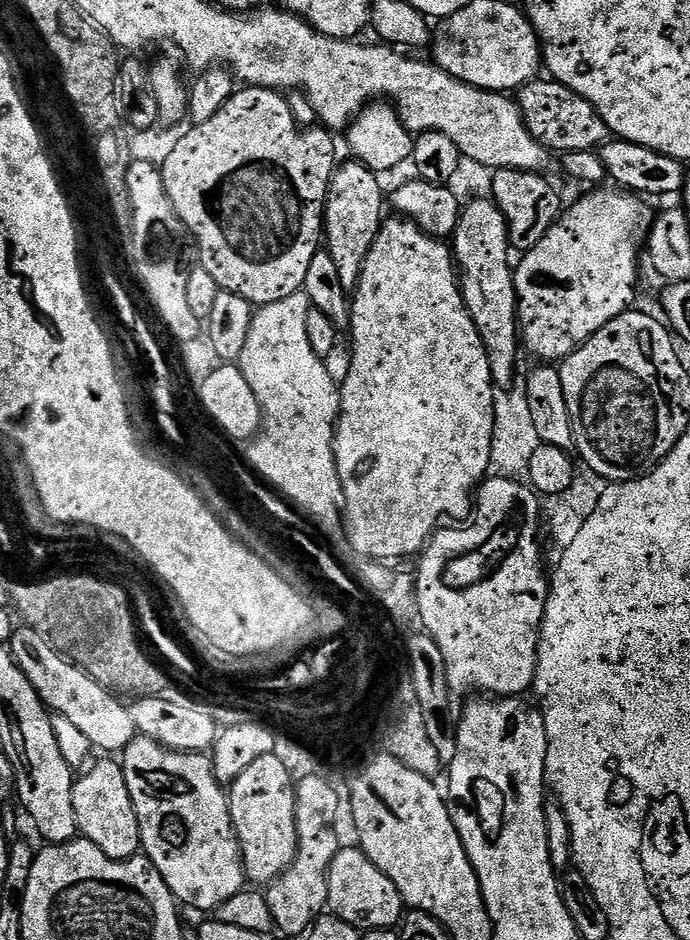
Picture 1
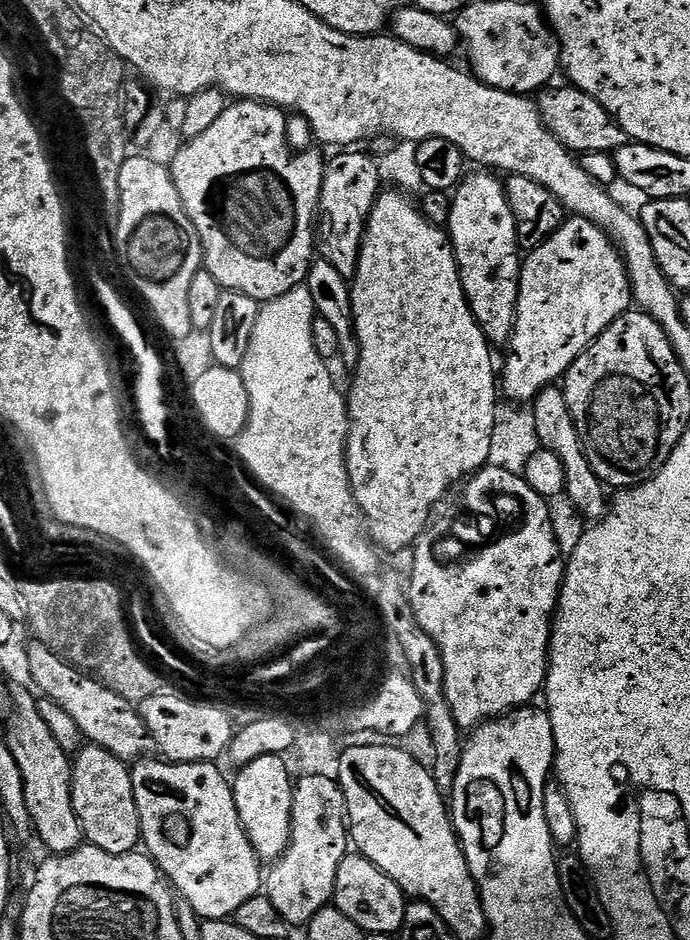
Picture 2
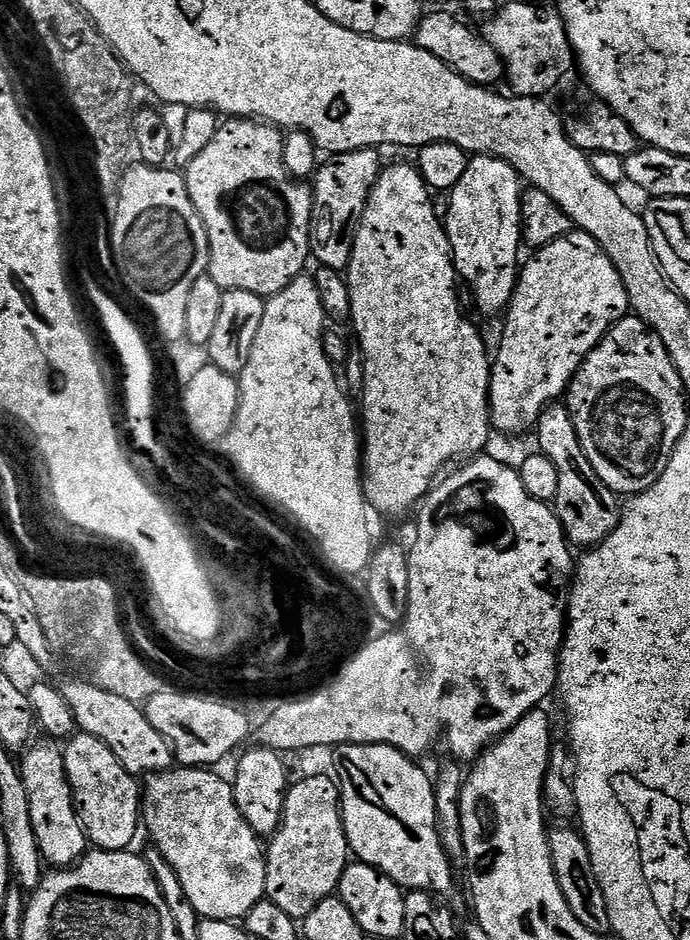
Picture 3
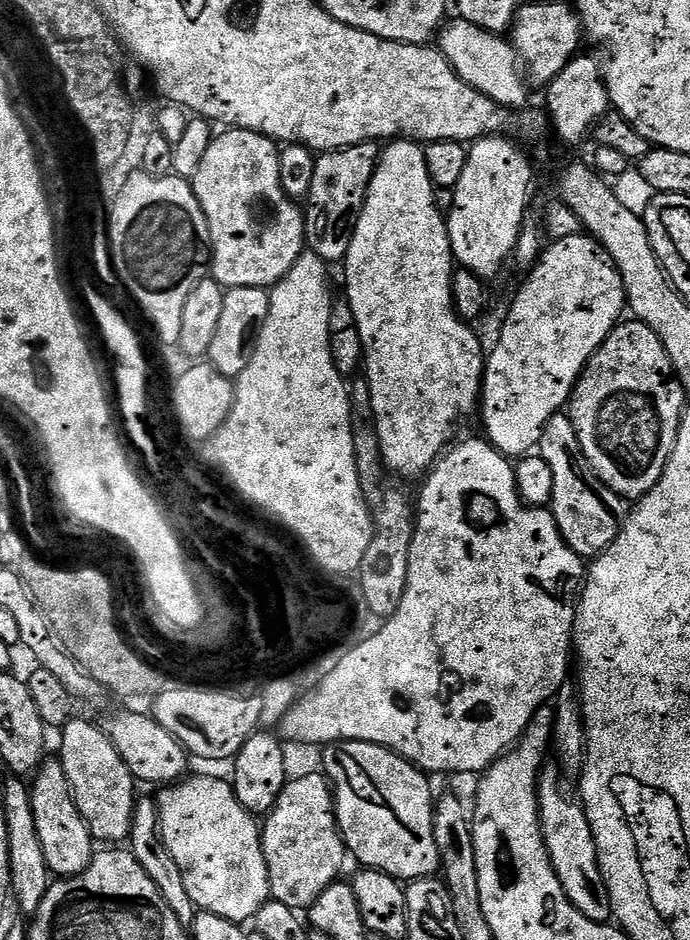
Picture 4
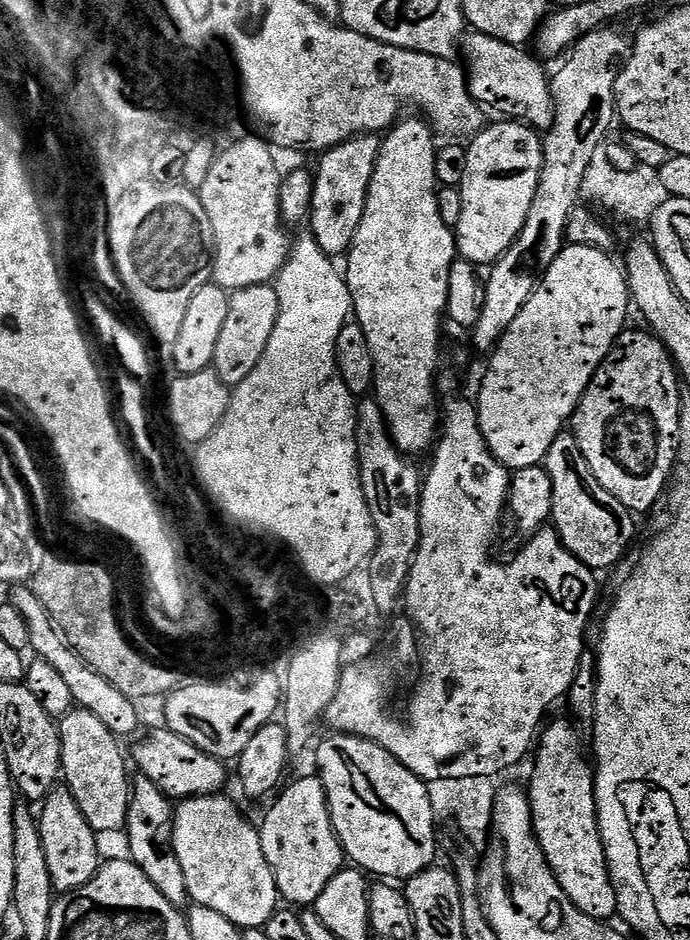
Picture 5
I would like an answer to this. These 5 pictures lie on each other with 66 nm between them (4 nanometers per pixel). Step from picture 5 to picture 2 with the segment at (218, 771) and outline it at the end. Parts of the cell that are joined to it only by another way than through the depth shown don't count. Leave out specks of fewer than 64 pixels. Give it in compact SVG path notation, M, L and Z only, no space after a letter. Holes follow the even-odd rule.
M32 642L27 645L33 682L41 697L58 702L74 722L78 722L81 737L89 745L105 748L110 754L125 762L135 762L150 747L150 737L137 705L131 700L114 694L87 672L79 671L56 656L45 644Z

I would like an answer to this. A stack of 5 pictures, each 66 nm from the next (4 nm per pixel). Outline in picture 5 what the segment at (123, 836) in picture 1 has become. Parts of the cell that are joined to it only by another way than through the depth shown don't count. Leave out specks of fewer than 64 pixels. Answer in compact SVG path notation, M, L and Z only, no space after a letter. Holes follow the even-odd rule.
M75 707L59 721L60 766L63 783L70 790L78 810L97 834L120 832L126 822L126 814L132 797L132 785L126 752L120 749L121 741L100 719L94 718L84 708Z

